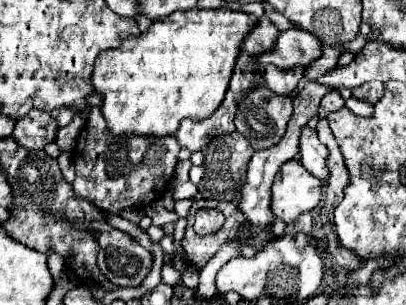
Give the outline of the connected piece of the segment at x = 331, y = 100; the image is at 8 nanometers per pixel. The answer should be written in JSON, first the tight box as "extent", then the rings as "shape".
{"extent":[319,90,345,118],"shape":[[[329,90],[323,100],[321,100],[321,106],[319,106],[319,118],[325,118],[329,112],[335,112],[339,110],[341,106],[345,104],[345,100],[341,98],[341,94],[337,90]]]}

